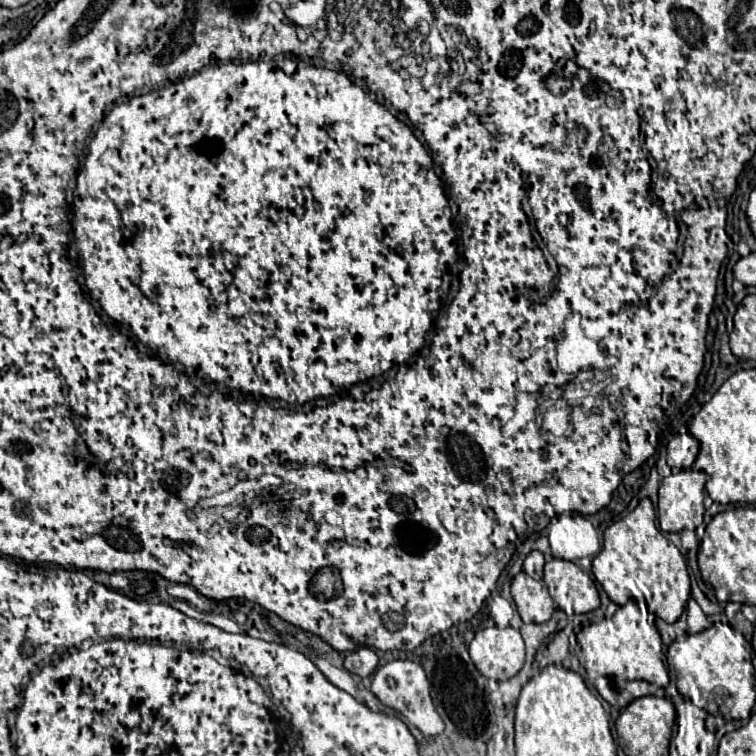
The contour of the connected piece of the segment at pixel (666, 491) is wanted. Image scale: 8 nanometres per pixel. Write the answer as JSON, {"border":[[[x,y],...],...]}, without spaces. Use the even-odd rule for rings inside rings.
{"border":[[[680,470],[676,474],[670,474],[662,480],[660,492],[658,492],[658,524],[662,532],[680,532],[680,530],[693,530],[698,539],[702,539],[706,529],[703,516],[705,484],[708,474],[700,470]]]}

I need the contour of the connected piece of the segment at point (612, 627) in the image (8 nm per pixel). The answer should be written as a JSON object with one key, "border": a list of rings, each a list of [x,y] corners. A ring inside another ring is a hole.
{"border":[[[632,599],[628,604],[620,606],[620,608],[614,612],[614,616],[612,616],[612,618],[604,618],[602,622],[591,623],[590,625],[586,624],[582,627],[582,630],[578,632],[578,645],[580,649],[577,651],[577,657],[580,664],[586,671],[586,681],[590,686],[594,686],[594,688],[598,690],[598,694],[600,694],[608,704],[612,704],[612,706],[616,706],[616,704],[618,704],[618,708],[626,708],[632,700],[636,700],[636,698],[640,698],[640,696],[654,694],[658,688],[668,686],[668,672],[666,672],[666,666],[664,666],[664,654],[662,654],[662,638],[660,638],[660,634],[658,634],[654,621],[655,616],[648,612],[645,600],[641,599],[637,601]]]}

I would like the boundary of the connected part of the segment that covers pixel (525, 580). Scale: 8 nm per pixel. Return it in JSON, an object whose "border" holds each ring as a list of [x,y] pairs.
{"border":[[[520,572],[512,580],[512,598],[524,622],[548,622],[554,612],[554,602],[542,580],[534,580]]]}

